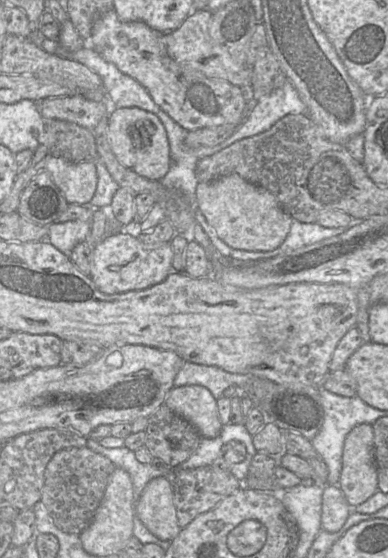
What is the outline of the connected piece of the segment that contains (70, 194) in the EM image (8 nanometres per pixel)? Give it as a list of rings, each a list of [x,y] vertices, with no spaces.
[[[51,157],[45,170],[61,190],[68,204],[88,206],[97,188],[97,171],[94,161],[69,162]]]

